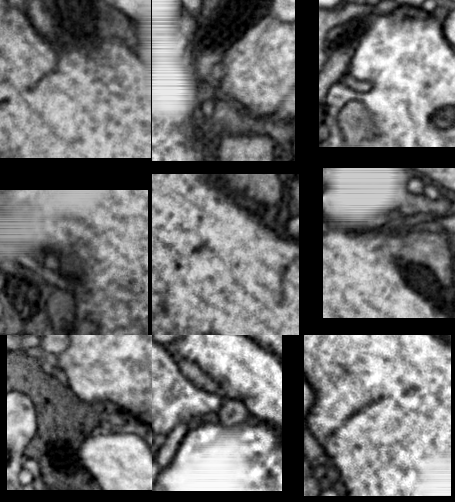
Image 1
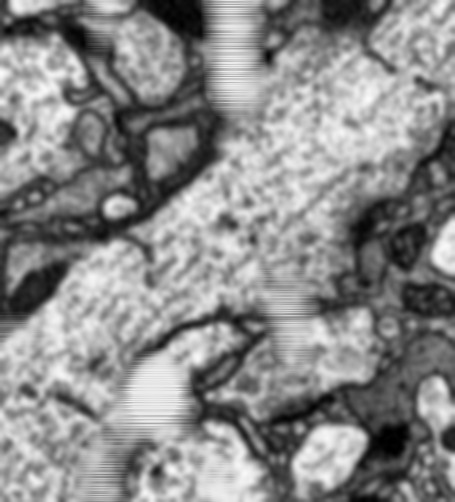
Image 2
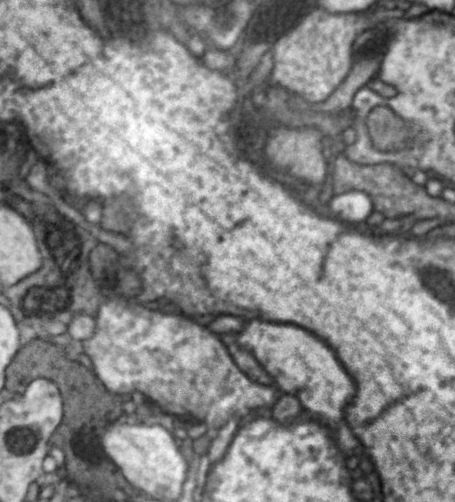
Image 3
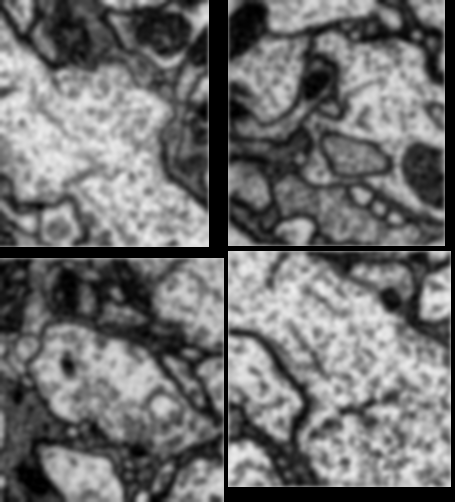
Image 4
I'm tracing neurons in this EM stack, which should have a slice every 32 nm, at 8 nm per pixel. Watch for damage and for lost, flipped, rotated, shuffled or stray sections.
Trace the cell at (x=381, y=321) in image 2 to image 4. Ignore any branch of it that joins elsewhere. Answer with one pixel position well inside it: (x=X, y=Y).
(x=26, y=346)

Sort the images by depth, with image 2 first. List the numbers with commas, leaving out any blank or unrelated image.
2, 1, 3, 4

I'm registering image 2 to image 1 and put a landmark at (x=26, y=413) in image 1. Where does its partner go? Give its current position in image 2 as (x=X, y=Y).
(x=424, y=396)

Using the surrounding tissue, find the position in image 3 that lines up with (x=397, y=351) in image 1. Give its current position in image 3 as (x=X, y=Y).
(x=437, y=343)

